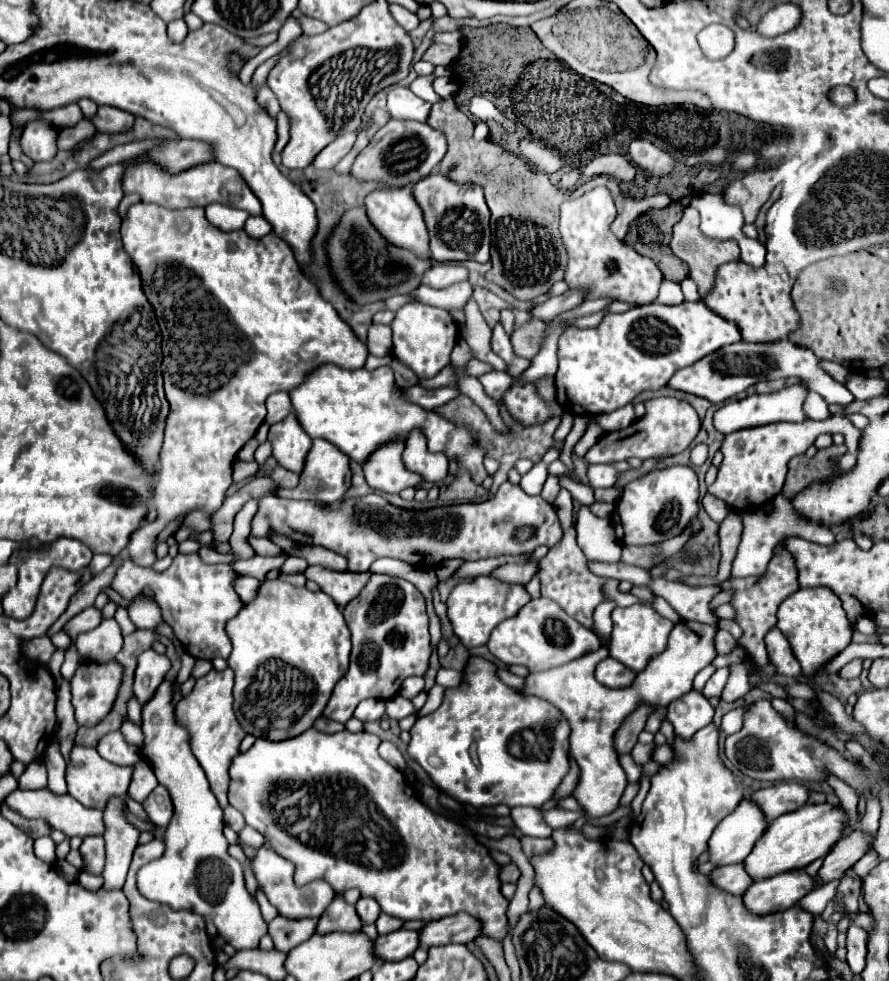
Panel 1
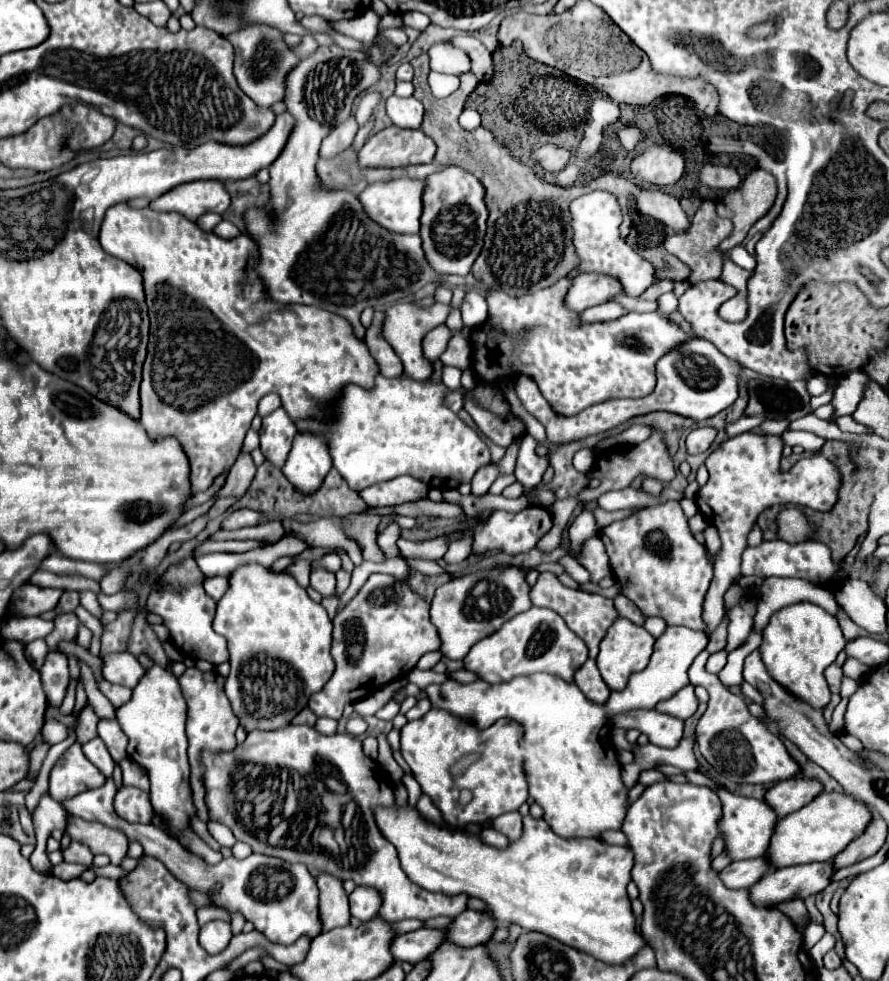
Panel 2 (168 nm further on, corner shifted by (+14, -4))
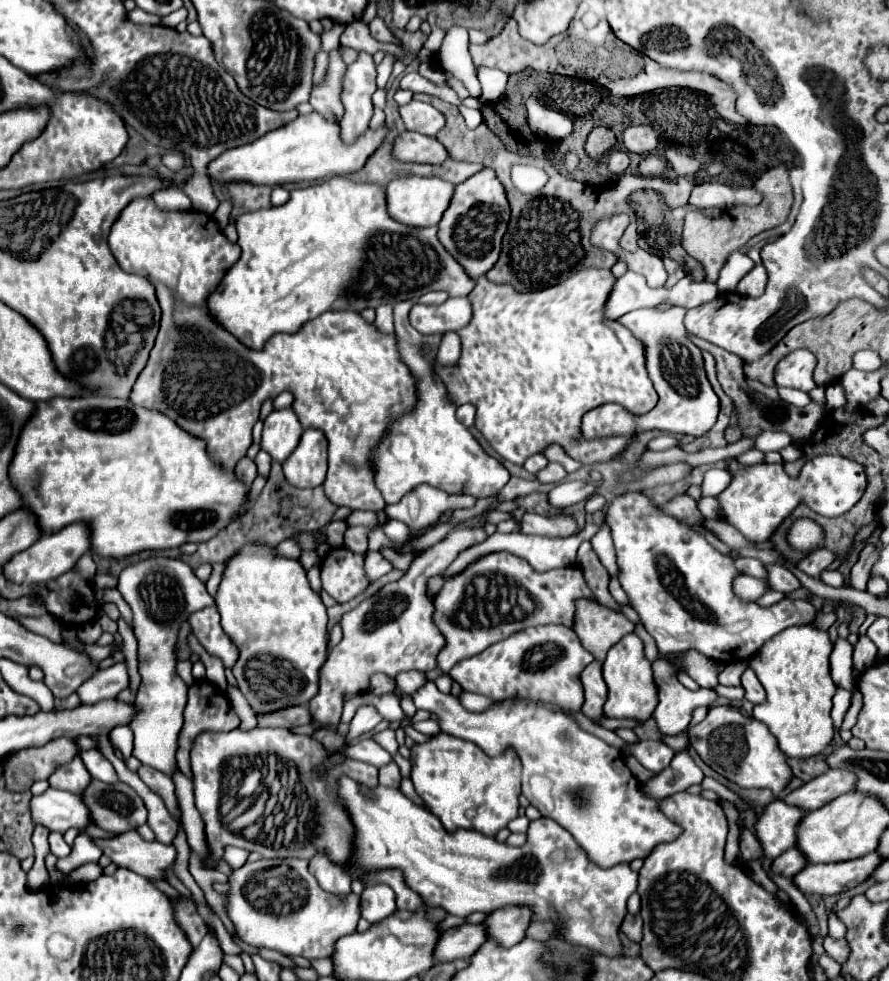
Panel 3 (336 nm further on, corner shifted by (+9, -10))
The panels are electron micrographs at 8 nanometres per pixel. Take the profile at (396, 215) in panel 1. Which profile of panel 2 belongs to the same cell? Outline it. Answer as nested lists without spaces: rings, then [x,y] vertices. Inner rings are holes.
[[[394,179],[386,183],[374,183],[368,189],[364,189],[358,199],[370,219],[374,219],[380,227],[386,227],[388,231],[408,235],[408,233],[418,233],[420,229],[420,213],[422,213],[422,195],[424,183],[418,179]]]

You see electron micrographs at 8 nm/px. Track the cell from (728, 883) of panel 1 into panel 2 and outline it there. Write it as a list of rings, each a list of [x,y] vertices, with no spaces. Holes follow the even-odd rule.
[[[748,859],[748,861],[732,861],[718,875],[728,889],[748,889],[752,887],[764,873],[768,871],[766,859]]]

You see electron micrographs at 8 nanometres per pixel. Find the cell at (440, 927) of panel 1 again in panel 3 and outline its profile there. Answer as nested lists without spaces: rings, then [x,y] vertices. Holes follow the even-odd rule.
[[[515,905],[497,909],[485,919],[489,937],[497,939],[505,947],[513,947],[515,943],[519,943],[525,937],[529,925],[531,925],[531,909]]]

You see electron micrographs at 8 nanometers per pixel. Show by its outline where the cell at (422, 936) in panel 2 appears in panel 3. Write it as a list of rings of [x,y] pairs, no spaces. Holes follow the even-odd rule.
[[[465,923],[461,927],[447,929],[439,937],[439,943],[437,943],[437,949],[435,949],[435,959],[441,961],[441,963],[453,961],[453,959],[467,959],[485,941],[487,941],[485,925]]]

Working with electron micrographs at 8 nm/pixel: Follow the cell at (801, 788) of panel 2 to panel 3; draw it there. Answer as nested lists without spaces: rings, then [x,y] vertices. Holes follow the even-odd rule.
[[[829,769],[827,773],[815,777],[813,781],[789,793],[785,801],[809,813],[853,789],[855,789],[855,773],[847,773],[847,769]]]

